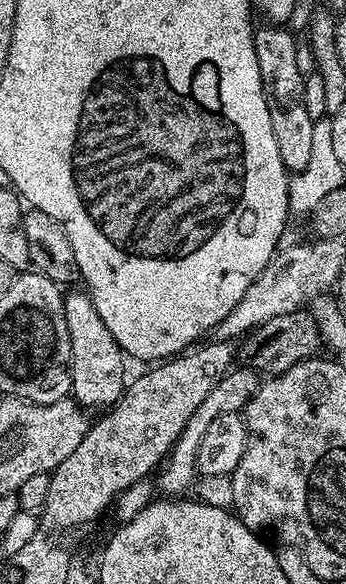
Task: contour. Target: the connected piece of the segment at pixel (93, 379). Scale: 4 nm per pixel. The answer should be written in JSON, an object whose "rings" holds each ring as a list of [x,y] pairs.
{"rings":[[[79,289],[64,298],[64,321],[68,321],[68,337],[72,345],[70,354],[70,385],[72,398],[79,407],[109,409],[120,398],[127,386],[127,376],[122,376],[124,352],[116,337],[104,325],[104,317],[96,313],[94,300],[85,290]]]}

